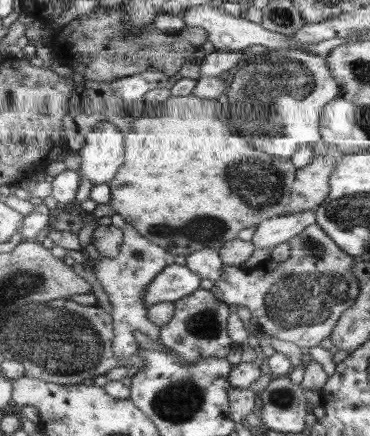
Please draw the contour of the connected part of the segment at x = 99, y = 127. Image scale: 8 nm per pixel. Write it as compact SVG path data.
M96 122L84 136L84 145L77 151L82 178L94 184L105 184L114 178L125 160L125 147L117 127L110 122Z

